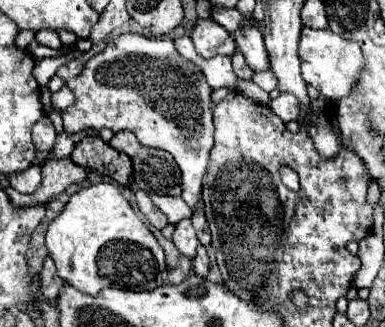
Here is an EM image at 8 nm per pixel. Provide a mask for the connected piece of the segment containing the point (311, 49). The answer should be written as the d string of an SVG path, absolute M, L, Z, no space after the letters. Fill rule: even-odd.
M303 27L301 29L301 41L299 41L299 59L301 59L301 75L307 85L315 87L325 99L341 99L345 97L363 67L363 55L357 43L351 43L331 29L311 29Z

